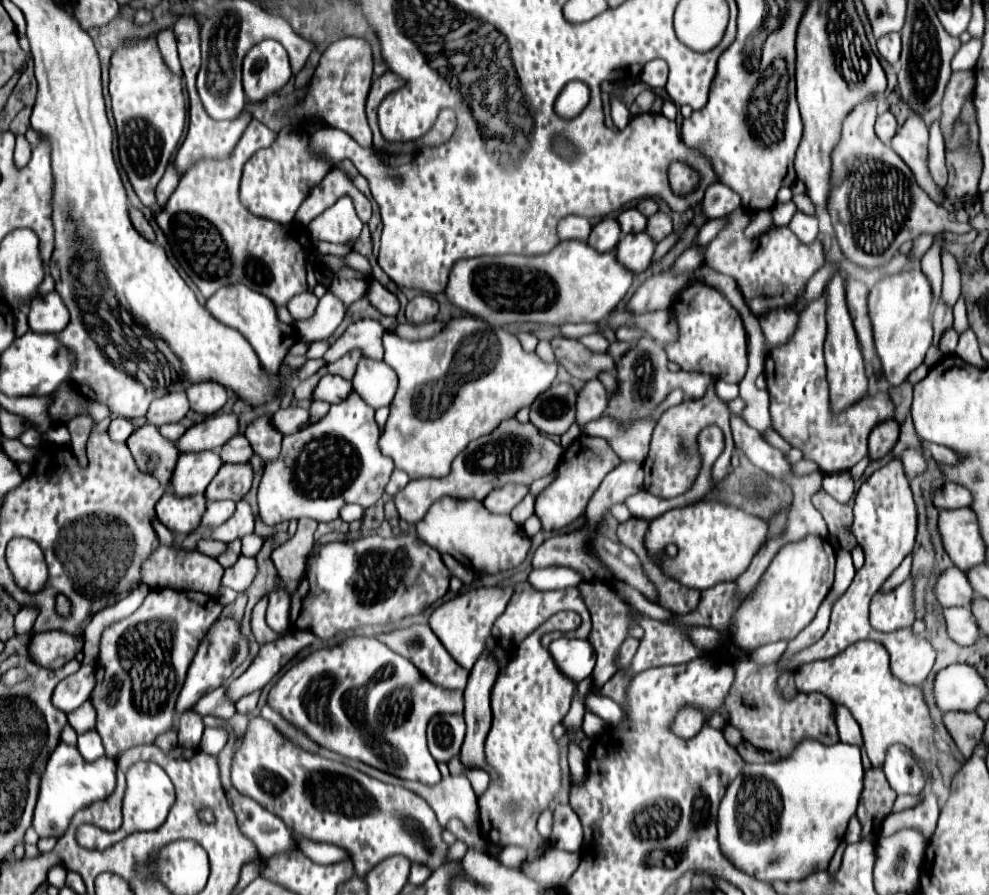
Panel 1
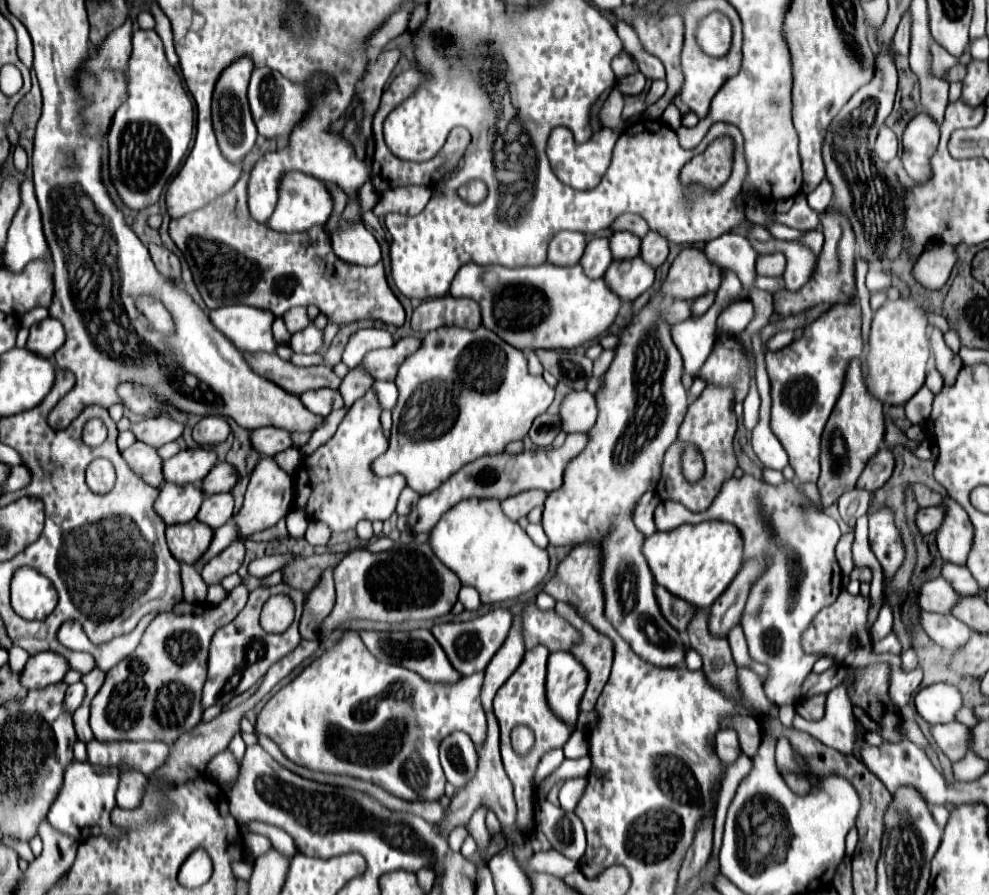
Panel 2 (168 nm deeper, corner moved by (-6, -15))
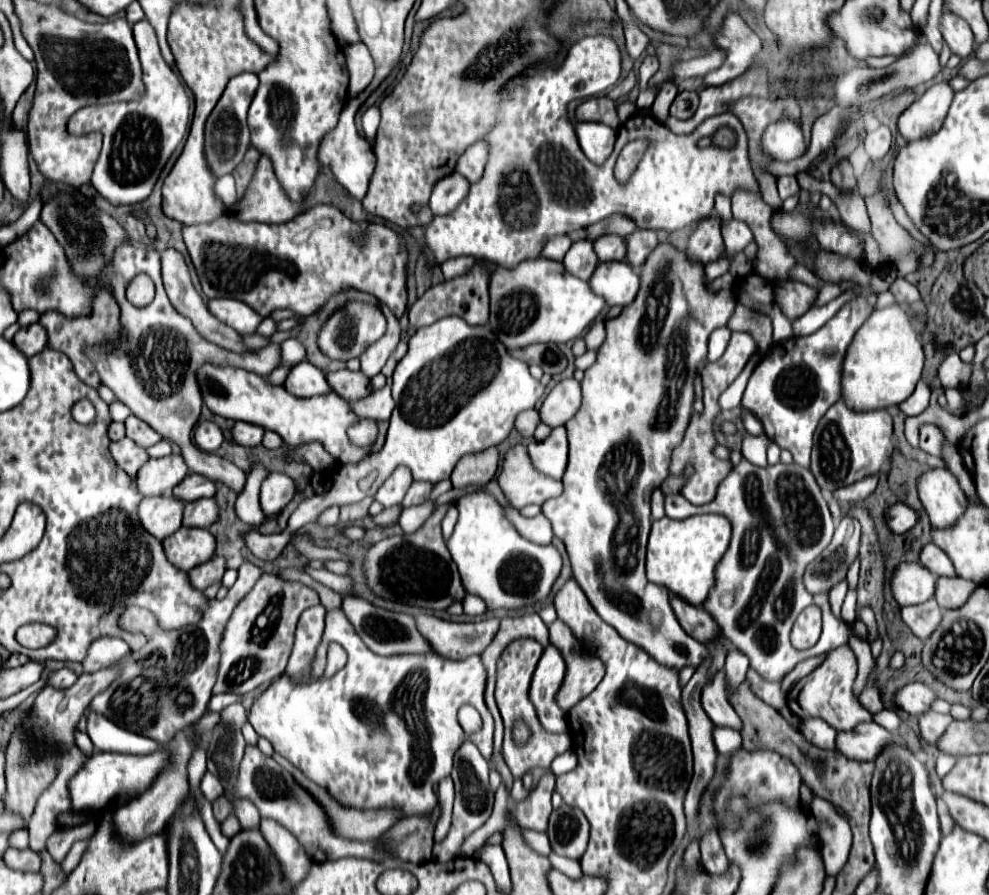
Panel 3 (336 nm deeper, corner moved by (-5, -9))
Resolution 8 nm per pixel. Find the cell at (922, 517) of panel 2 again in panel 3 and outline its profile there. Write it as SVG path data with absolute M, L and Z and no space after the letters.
M897 503L889 509L887 521L889 521L889 527L893 533L907 533L917 525L919 513L915 509L907 507L905 503Z

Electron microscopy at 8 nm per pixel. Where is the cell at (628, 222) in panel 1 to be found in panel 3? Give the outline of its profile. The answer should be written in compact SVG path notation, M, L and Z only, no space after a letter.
M603 235L593 245L599 261L623 261L627 255L625 237L621 235Z

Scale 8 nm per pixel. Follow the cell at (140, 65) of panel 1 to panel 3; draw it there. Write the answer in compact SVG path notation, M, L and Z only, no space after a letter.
M143 19L133 25L133 35L143 67L145 93L141 99L89 105L69 119L69 131L75 135L89 131L103 133L103 149L93 169L91 183L99 195L113 205L143 203L151 195L161 169L185 137L190 124L191 101L177 73L161 57L155 29Z

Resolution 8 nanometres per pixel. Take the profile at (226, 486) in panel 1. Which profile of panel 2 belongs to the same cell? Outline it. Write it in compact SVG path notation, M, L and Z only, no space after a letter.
M230 493L208 495L208 497L204 497L204 503L202 503L196 519L206 523L210 529L218 529L234 515L232 509L234 509L234 497Z

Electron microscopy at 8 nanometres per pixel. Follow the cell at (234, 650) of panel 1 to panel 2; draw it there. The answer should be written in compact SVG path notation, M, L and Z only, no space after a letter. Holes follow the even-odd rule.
M278 583L272 587L256 587L250 597L246 607L236 615L236 619L232 619L228 625L220 627L214 637L212 637L212 645L210 645L210 659L208 659L208 681L204 685L204 693L202 693L202 707L210 707L210 705L228 705L236 695L248 691L254 683L258 683L266 671L280 661L284 655L288 655L290 651L294 651L300 643L300 633L298 633L298 621L304 609L304 603L308 599L308 593L302 589L294 589L286 583ZM278 593L286 593L292 597L294 605L296 605L296 619L294 623L284 631L284 633L266 633L260 627L260 611L262 605L266 603L268 597L278 595Z

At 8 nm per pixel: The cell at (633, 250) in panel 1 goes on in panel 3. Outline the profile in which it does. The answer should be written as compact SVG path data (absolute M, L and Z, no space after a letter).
M605 261L595 269L589 283L591 289L599 293L609 307L625 307L633 303L641 285L641 275L633 271L631 265L627 265L627 261Z

